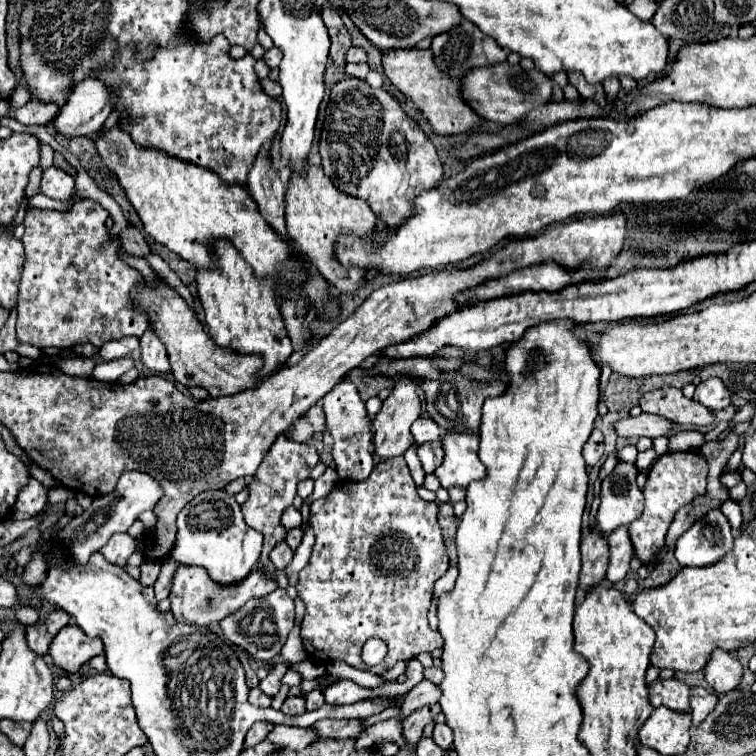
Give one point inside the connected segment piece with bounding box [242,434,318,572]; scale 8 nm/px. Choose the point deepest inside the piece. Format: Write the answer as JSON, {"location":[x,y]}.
{"location":[273,488]}

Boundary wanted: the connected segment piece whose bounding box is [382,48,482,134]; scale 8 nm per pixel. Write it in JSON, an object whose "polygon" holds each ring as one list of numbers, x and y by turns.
{"polygon":[[386,50,382,52,382,68,388,80,406,96,410,98,424,114,424,118,430,122,432,130,436,134,450,134,450,132,468,132,480,126,480,118,462,102,462,96,458,94,458,82,450,76,446,76,438,66,434,64,432,50]]}

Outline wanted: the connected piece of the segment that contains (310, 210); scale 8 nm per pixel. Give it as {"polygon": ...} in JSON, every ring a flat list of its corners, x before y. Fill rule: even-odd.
{"polygon":[[306,164,306,170,292,172,286,188,286,228,288,236,300,246,300,252,316,264,318,272,340,292,356,292,364,278,364,270,346,270,334,258,334,242,338,234,374,232,376,216,364,200,340,192,320,166]]}

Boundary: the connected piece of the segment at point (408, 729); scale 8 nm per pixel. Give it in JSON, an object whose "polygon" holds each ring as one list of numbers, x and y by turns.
{"polygon":[[432,704,432,706,424,706,424,708,416,710,414,714,410,714,410,718,402,720,402,734,410,746,414,746,420,740,424,726,428,722,434,722,438,712,440,712,440,706]]}

